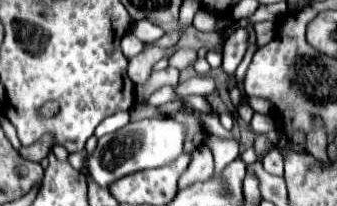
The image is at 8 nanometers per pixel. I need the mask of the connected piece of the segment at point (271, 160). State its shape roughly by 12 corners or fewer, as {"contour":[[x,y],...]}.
{"contour":[[271,149],[261,163],[267,173],[283,175],[281,149]]}

